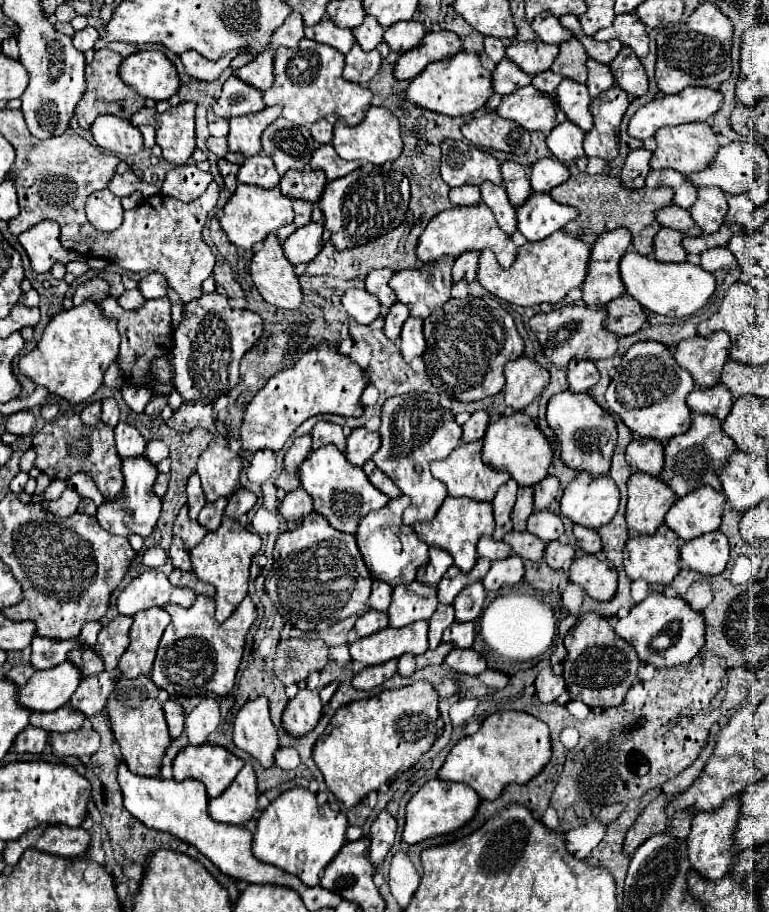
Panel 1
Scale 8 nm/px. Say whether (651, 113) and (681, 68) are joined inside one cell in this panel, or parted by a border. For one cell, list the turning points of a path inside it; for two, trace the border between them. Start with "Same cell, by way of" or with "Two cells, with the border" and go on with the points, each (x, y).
Two cells, with the border (659, 95), (674, 95), (675, 93), (679, 93), (679, 91), (682, 91), (683, 89), (686, 89), (690, 86), (711, 87), (711, 89), (719, 90)

